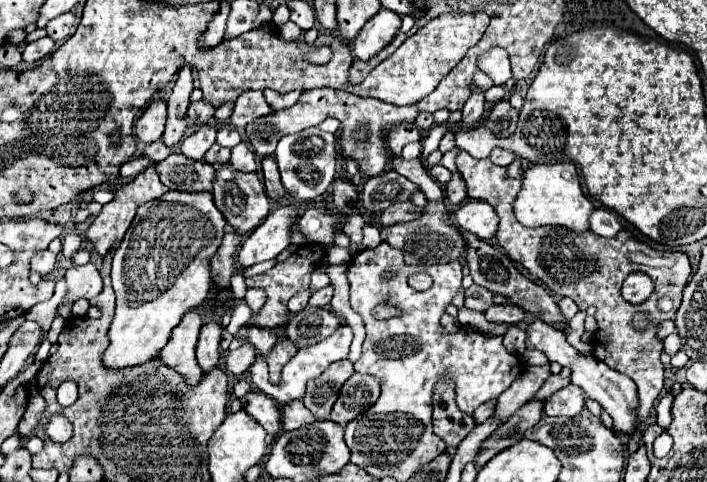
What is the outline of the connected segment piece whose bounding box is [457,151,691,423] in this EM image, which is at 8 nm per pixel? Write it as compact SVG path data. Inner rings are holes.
M467 151L459 153L457 169L467 183L467 195L471 199L487 201L495 207L501 219L497 229L497 241L507 251L511 260L521 263L535 279L539 279L557 295L571 297L579 307L589 307L589 305L597 307L595 319L599 323L599 333L595 333L591 339L593 355L599 361L607 363L611 369L635 381L637 395L639 395L637 419L639 423L647 421L649 411L653 409L655 401L663 391L663 365L659 361L659 355L663 353L663 345L657 339L657 325L665 319L673 319L681 305L681 293L691 273L689 257L681 251L653 249L651 245L633 237L629 231L621 231L617 237L605 239L601 235L595 235L593 231L577 235L563 227L529 229L521 225L513 213L513 199L519 193L521 179L509 179L507 169L493 165L489 159L475 159ZM629 255L645 255L645 263L635 263L631 261ZM633 271L647 273L655 283L655 297L649 297L639 305L625 301L621 295L621 283ZM665 295L671 297L673 301L671 313L661 313L657 307L657 301ZM637 311L651 313L651 327L647 331L635 331L631 327L631 317Z

